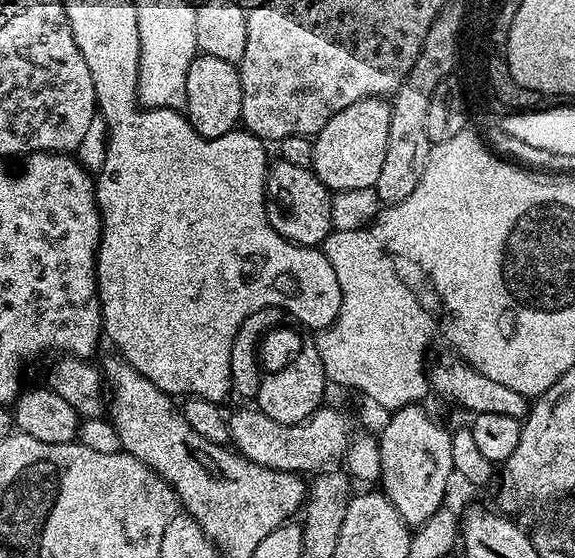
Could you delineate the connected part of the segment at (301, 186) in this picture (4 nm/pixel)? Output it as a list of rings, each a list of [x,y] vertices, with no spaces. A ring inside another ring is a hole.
[[[281,160],[269,163],[266,171],[266,211],[268,220],[280,236],[297,246],[321,247],[328,237],[332,224],[330,200],[332,192],[314,174],[313,169],[300,164],[288,164]]]

